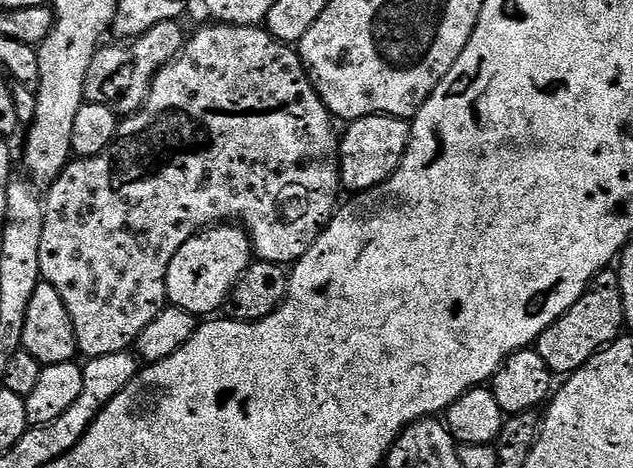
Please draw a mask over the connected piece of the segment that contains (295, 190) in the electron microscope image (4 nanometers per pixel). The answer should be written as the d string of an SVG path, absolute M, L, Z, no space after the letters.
M209 24L210 26L202 26L195 34L191 33L187 37L182 53L178 55L174 61L163 66L159 70L158 75L154 77L154 83L150 85L150 94L146 97L146 103L141 108L140 113L131 114L119 125L118 137L111 142L110 147L102 154L97 154L94 158L79 158L71 161L69 166L65 166L62 170L62 175L44 194L44 232L40 236L40 272L42 273L42 281L52 284L52 288L56 288L56 292L60 292L60 300L64 300L64 308L68 308L68 316L72 316L72 324L76 332L76 340L78 341L78 353L85 356L87 359L99 358L100 356L108 356L109 354L121 354L129 351L135 345L140 336L140 332L144 332L144 328L148 328L148 324L152 324L152 320L156 320L156 316L161 310L166 309L168 299L166 296L166 277L168 276L168 264L172 264L172 256L176 256L176 252L180 252L180 248L184 243L194 237L196 234L202 233L207 228L213 228L219 224L234 223L242 227L250 236L250 245L253 253L264 262L281 262L283 264L293 264L299 262L306 253L308 248L312 248L312 244L316 244L319 234L326 229L327 222L334 217L336 207L339 205L340 197L338 198L338 190L340 191L340 175L338 172L338 148L340 145L339 135L334 135L335 123L332 121L332 115L322 102L322 98L316 92L316 88L310 83L310 77L306 71L306 65L302 62L302 55L293 45L285 42L277 42L266 29L261 25L257 26L228 26L225 24Z

